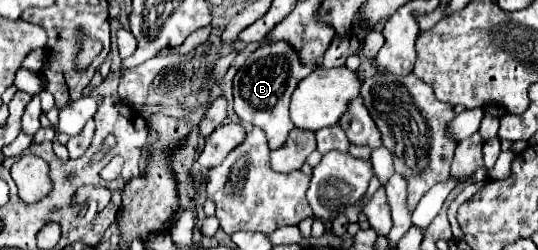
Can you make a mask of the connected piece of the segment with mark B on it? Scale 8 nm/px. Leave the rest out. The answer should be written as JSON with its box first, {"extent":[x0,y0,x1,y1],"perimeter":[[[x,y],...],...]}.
{"extent":[234,42,314,150],"perimeter":[[[274,42],[270,46],[256,48],[244,66],[234,76],[234,112],[240,120],[260,126],[268,138],[270,150],[280,148],[284,144],[288,132],[294,128],[288,112],[288,104],[296,84],[308,76],[314,68],[300,64],[296,52],[286,42]]]}

